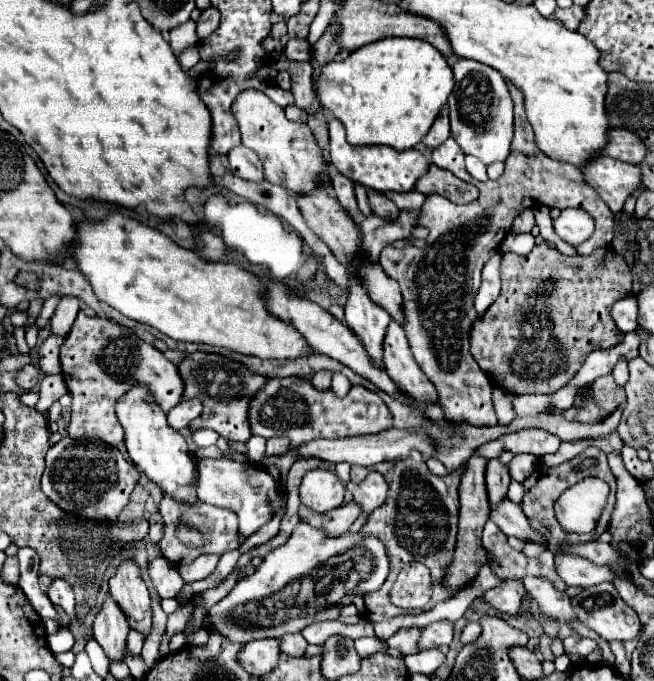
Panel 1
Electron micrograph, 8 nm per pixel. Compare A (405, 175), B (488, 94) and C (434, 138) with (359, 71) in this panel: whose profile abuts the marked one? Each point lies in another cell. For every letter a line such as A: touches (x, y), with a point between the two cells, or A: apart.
A: touches (368, 145)
B: touches (452, 87)
C: touches (433, 122)

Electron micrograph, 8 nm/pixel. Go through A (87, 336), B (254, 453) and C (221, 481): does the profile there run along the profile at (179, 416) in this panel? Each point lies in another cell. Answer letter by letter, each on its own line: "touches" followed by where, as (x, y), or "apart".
A: touches (174, 406)
B: apart
C: apart

